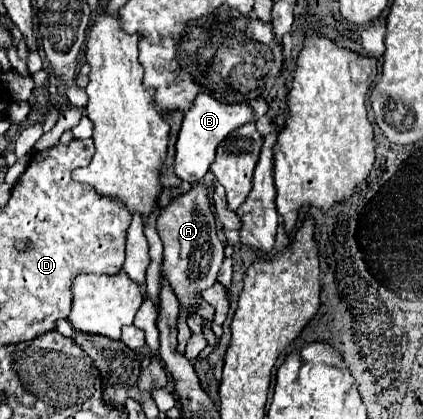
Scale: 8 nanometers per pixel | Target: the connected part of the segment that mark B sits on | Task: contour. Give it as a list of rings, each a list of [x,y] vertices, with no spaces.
[[[199,93],[195,97],[195,103],[191,109],[187,109],[179,135],[177,135],[177,143],[175,143],[175,165],[173,171],[181,181],[187,183],[197,183],[205,177],[205,173],[209,171],[213,159],[215,159],[215,149],[217,145],[235,129],[241,127],[243,123],[247,123],[253,117],[253,111],[247,103],[237,103],[237,105],[229,105],[229,103],[221,103],[217,101],[213,95],[209,93]]]

